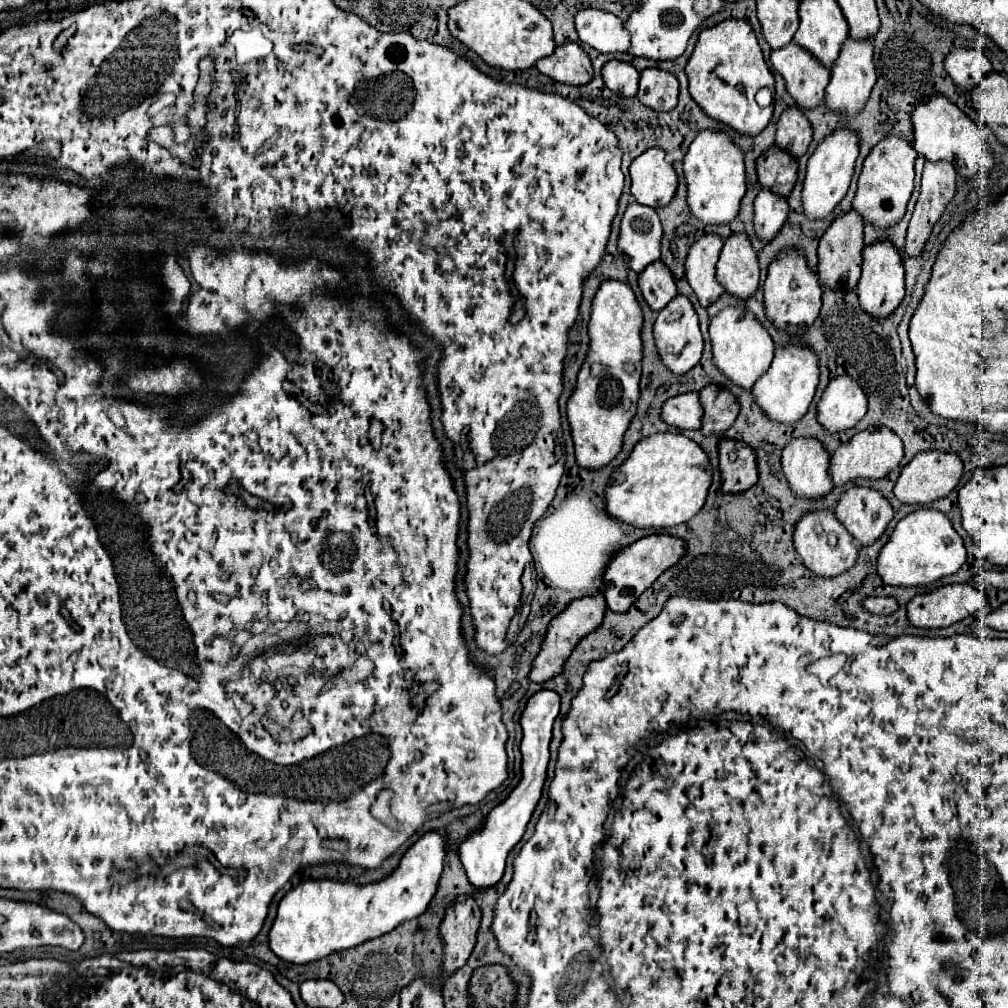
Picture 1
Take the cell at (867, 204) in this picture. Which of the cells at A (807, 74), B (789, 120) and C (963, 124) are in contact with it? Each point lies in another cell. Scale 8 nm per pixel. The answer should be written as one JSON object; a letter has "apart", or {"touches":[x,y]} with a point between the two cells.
{"A":"apart","B":"apart","C":{"touches":[914,149]}}

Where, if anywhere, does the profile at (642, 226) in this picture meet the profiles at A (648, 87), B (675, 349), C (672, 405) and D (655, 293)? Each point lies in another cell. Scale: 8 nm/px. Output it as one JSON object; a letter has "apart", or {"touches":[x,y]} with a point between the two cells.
{"A":"apart","B":"apart","C":"apart","D":{"touches":[648,265]}}

